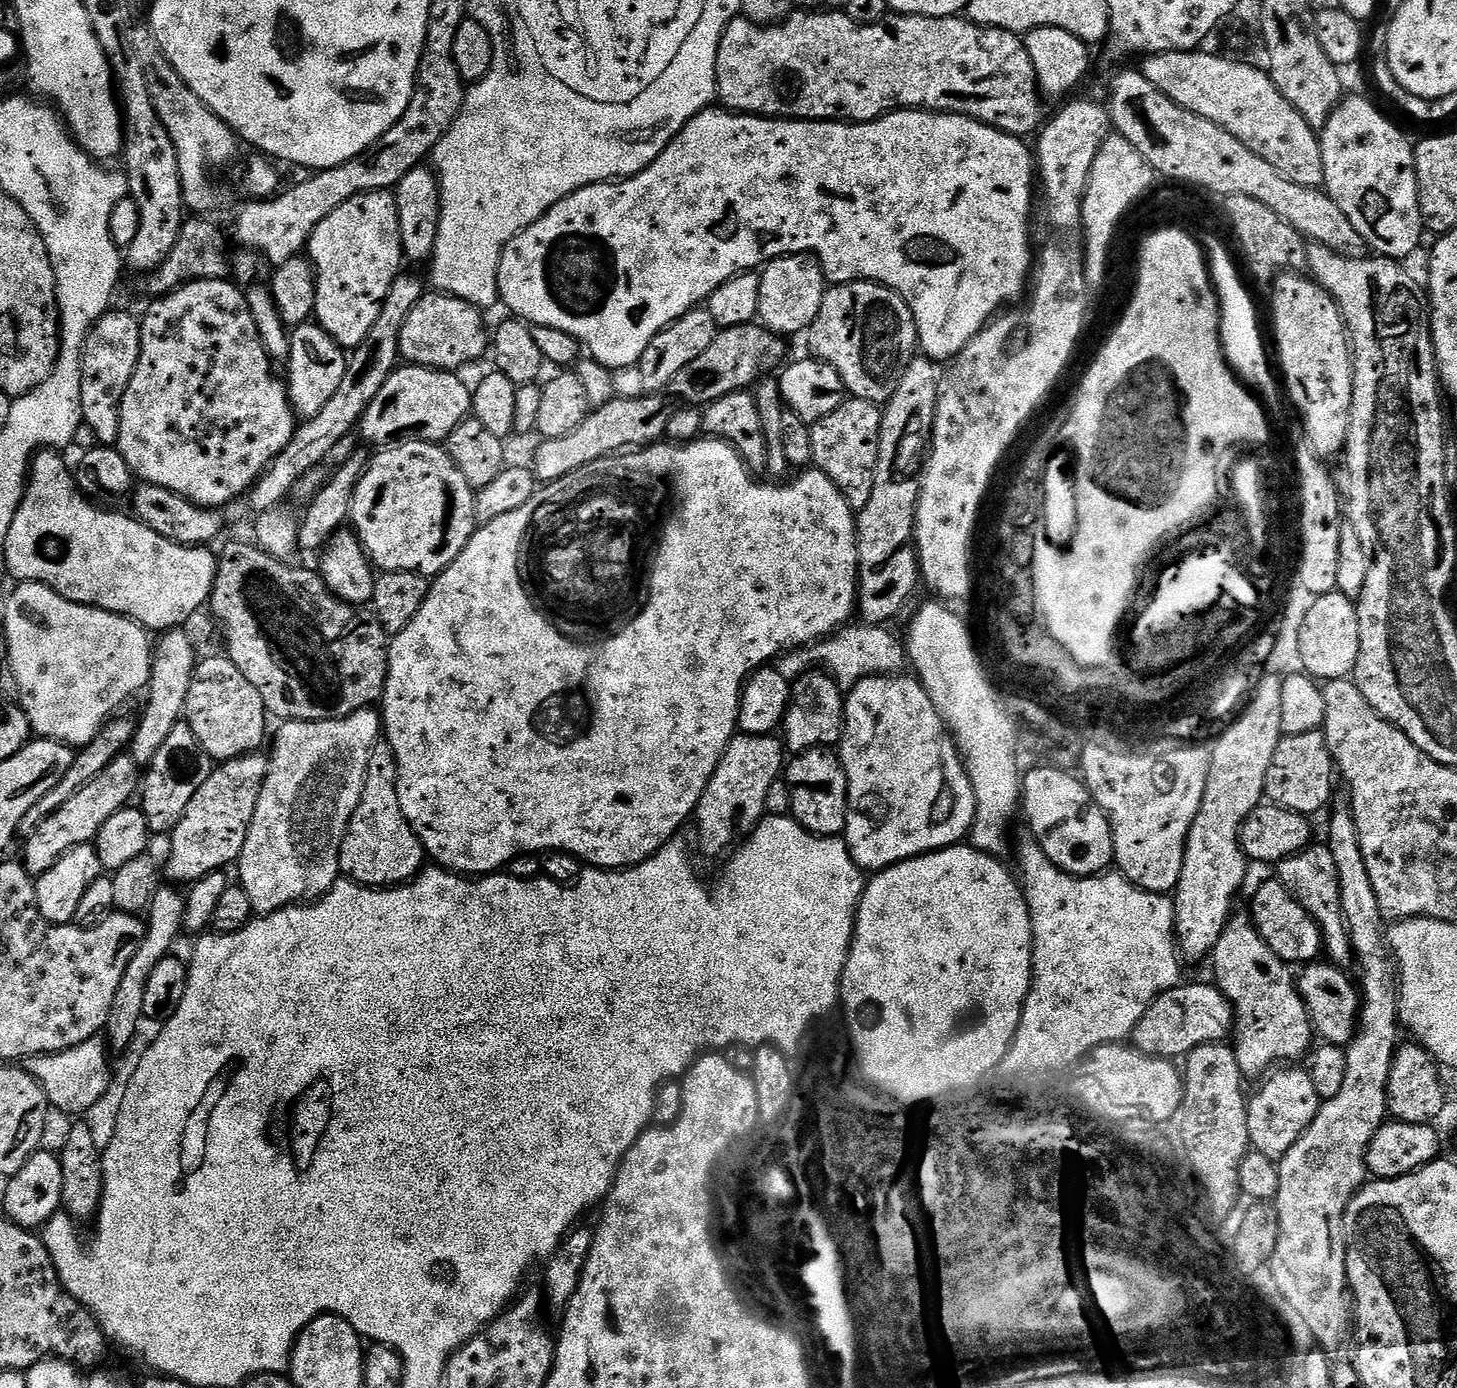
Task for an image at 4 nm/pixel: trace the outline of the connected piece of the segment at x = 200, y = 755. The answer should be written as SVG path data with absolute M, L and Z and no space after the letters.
M181 722L174 734L170 734L166 746L154 754L142 776L142 811L153 833L168 834L178 826L190 802L194 802L194 794L198 794L198 790L202 790L202 786L212 777L213 767L214 761L204 753L198 738L194 738L194 730L190 730L187 722Z

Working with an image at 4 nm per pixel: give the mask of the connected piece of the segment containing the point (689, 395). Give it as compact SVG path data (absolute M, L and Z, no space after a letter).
M756 322L717 331L714 342L710 344L710 350L706 350L702 358L695 360L682 374L678 374L678 378L674 378L674 382L666 389L667 395L670 394L674 399L681 400L679 403L684 406L707 406L731 392L751 389L757 381L772 374L772 371L775 373L785 363L784 344L785 341L776 333L768 331L767 328Z

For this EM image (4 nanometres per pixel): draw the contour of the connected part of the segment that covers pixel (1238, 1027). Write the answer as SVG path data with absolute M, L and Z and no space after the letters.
M1236 914L1229 919L1222 930L1222 938L1218 938L1212 948L1211 960L1212 968L1216 971L1214 983L1232 1004L1236 1040L1234 1051L1240 1075L1245 1078L1263 1077L1279 1065L1276 1064L1279 1060L1300 1062L1304 1055L1305 1059L1313 1047L1312 1019L1308 1017L1299 987L1294 983L1293 969L1280 960L1270 946L1266 946L1251 915Z

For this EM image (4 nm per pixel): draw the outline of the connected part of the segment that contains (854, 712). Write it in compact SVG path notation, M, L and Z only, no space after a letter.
M909 676L866 677L850 689L844 702L844 733L838 745L838 759L848 783L848 813L842 838L858 867L872 874L893 868L903 860L959 845L976 821L972 783L944 720L934 702L930 702L924 685Z

